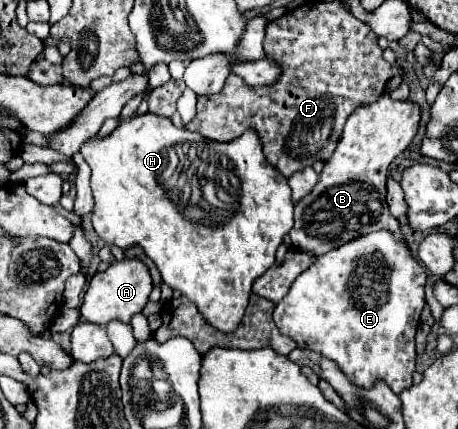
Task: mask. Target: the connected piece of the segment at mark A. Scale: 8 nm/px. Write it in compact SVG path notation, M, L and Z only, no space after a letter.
M125 258L121 262L113 262L105 272L97 272L91 278L89 288L83 296L81 316L93 324L107 324L111 320L129 322L133 314L143 310L143 306L149 300L151 290L153 290L153 280L151 280L149 268L143 264L143 260Z

